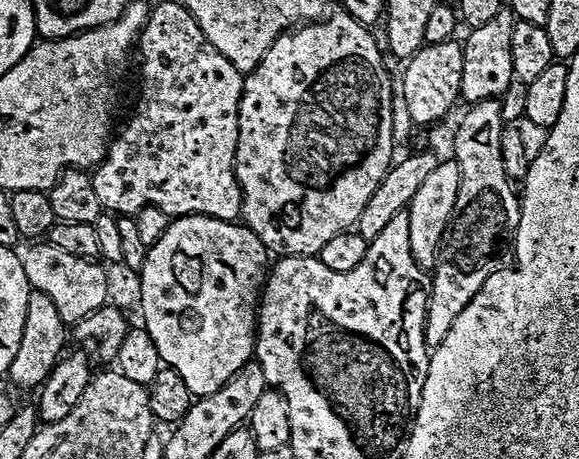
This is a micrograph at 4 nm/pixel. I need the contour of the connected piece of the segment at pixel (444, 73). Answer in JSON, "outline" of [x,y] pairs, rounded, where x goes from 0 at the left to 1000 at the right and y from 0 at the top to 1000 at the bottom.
{"outline":[[[777,83],[750,96],[732,96],[713,122],[706,124],[698,142],[699,159],[689,166],[689,196],[696,214],[703,214],[703,248],[710,248],[715,272],[744,270],[762,261],[782,235],[782,224],[791,224],[796,207],[796,172],[800,170],[800,102],[788,96],[788,85]]]}

